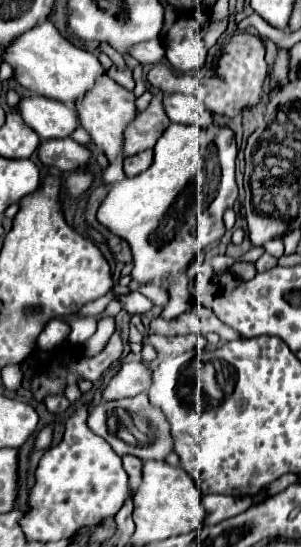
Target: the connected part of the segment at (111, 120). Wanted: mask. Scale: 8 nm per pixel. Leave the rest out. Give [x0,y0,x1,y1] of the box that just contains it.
[76,75,138,184]

